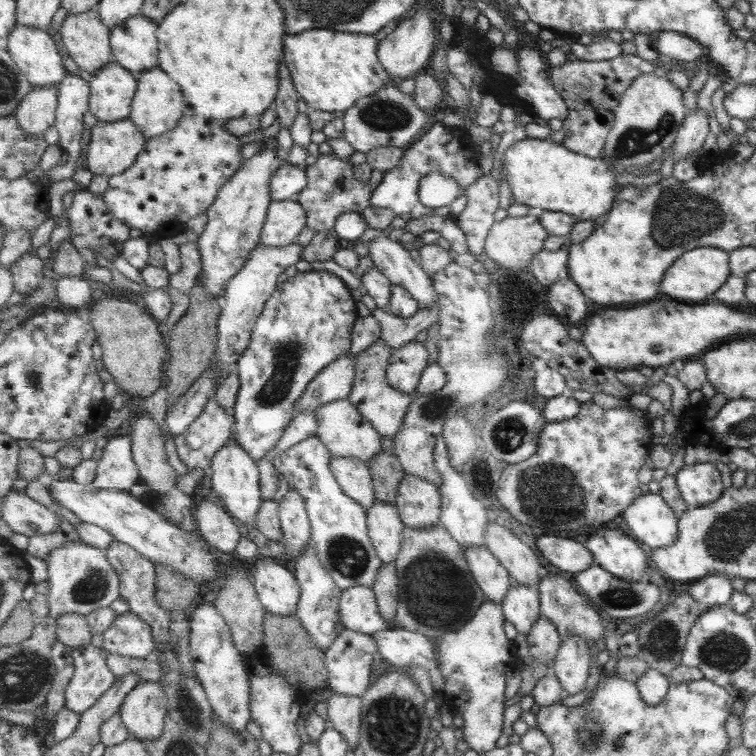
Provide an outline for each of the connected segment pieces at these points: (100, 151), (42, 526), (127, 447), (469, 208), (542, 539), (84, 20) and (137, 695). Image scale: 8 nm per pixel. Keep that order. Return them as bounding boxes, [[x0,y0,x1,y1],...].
[[86,118,147,178],[2,491,58,537],[92,433,141,492],[455,173,499,256],[537,536,594,574],[60,8,116,77],[120,681,168,740]]

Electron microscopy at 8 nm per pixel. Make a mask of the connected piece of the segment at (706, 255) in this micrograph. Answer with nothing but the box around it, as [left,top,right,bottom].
[661,247,729,302]

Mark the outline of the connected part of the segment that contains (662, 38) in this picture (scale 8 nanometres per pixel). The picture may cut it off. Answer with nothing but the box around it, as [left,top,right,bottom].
[654,31,704,65]

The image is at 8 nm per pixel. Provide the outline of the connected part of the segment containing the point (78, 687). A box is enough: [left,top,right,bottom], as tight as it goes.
[66,644,116,714]

